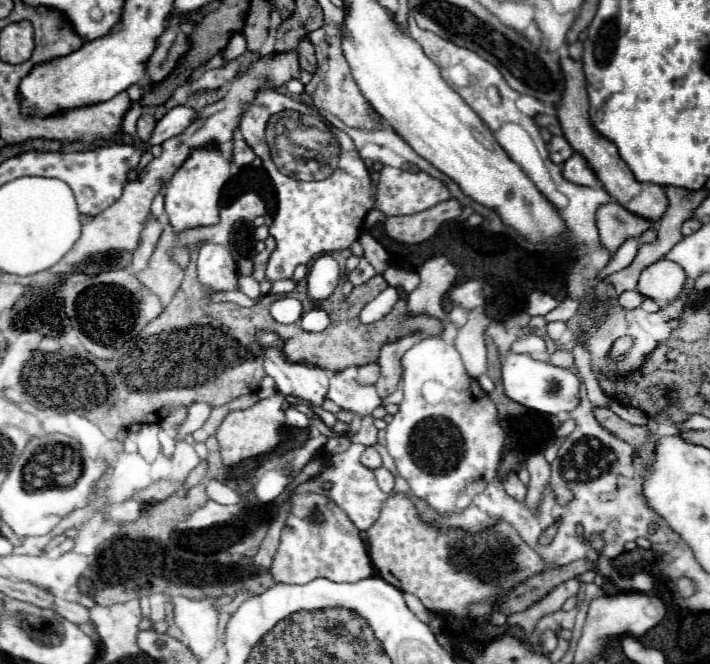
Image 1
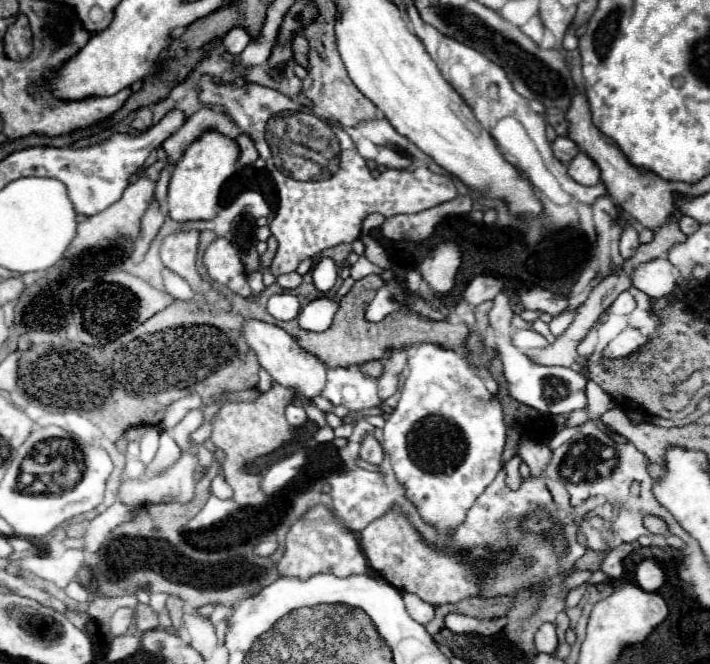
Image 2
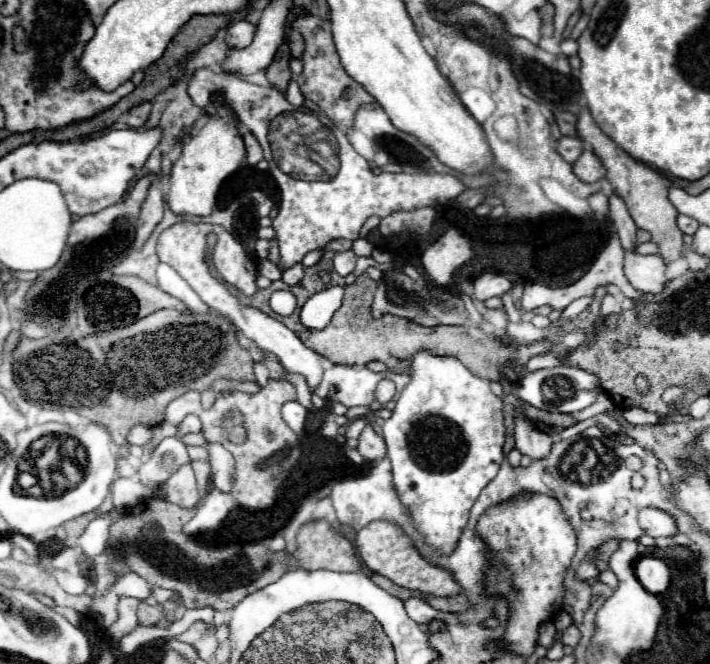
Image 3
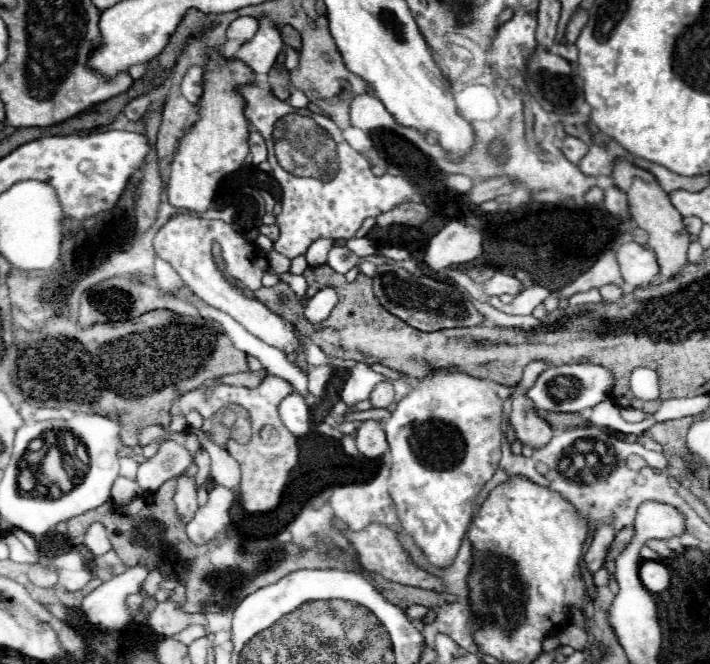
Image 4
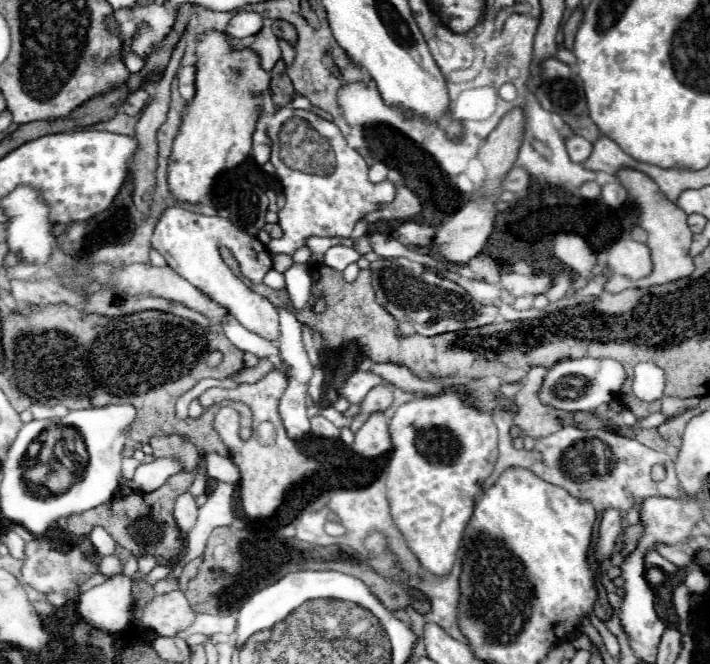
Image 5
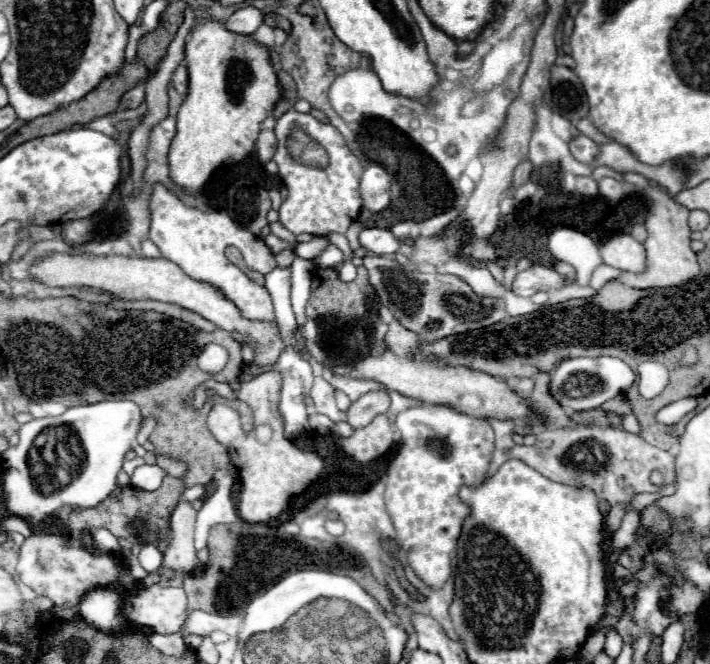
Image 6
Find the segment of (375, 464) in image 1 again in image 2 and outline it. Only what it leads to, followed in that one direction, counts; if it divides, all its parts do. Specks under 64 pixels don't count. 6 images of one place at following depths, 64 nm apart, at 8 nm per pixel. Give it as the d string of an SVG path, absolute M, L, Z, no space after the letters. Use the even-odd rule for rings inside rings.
M368 436L368 438L362 442L360 458L362 458L364 462L368 462L368 464L382 464L384 450L382 450L380 442L378 442L374 436Z

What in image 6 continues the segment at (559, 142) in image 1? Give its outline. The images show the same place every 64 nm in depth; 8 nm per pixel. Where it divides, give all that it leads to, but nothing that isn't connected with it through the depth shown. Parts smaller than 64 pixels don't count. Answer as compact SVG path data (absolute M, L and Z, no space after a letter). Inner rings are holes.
M576 136L570 140L570 152L572 156L578 160L578 162L584 162L584 164L592 164L592 160L596 158L598 154L598 144L592 142L588 136Z

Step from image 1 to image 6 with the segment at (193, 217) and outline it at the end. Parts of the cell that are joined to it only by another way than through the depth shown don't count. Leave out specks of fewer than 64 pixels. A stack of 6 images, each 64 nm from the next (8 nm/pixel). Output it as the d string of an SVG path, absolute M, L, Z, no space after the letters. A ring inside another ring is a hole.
M198 20L190 40L186 42L186 62L188 62L188 96L178 112L178 132L172 140L168 162L170 162L170 178L176 186L180 186L188 194L198 194L210 180L212 172L222 164L232 164L244 160L256 142L260 132L260 122L266 118L268 110L274 108L280 98L278 78L268 60L268 48L254 42L250 36L240 36L228 32L222 24L214 20Z

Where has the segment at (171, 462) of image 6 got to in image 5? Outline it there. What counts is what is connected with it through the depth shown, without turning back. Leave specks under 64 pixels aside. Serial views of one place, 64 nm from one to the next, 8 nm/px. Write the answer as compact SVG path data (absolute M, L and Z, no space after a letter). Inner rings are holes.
M158 432L158 434L154 434L150 438L148 444L152 446L156 458L164 456L164 454L166 456L178 456L178 458L182 458L182 462L184 462L184 466L188 470L198 464L198 450L196 450L196 446L192 442L188 442L188 440L184 440L178 434Z

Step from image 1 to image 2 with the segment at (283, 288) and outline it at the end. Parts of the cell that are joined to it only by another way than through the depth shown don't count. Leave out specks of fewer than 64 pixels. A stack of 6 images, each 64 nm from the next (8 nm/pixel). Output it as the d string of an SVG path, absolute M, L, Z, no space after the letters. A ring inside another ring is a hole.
M296 272L278 276L278 280L276 280L276 284L278 284L282 290L294 290L294 288L300 286L300 282L302 282L302 276L298 276Z

